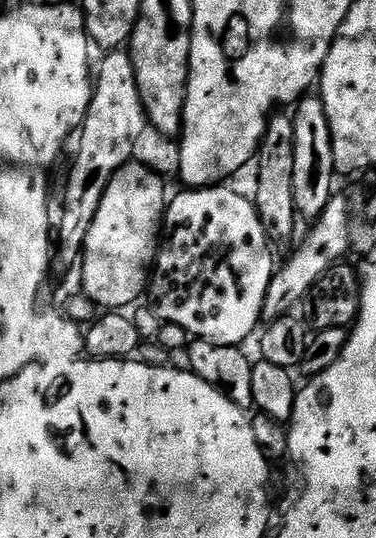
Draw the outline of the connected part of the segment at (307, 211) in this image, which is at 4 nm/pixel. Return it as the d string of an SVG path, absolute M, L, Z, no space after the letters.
M306 95L294 109L295 149L293 195L299 218L307 223L315 222L334 198L335 163L332 153L332 139L326 109L319 96Z

